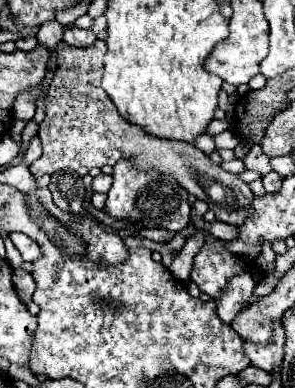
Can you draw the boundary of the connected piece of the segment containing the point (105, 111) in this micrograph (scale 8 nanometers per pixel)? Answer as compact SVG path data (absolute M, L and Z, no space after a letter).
M96 39L90 47L84 49L60 41L56 49L58 71L48 91L46 119L38 129L44 153L30 165L30 173L34 179L66 167L74 169L78 175L86 175L94 167L116 165L116 161L122 157L134 157L138 159L136 167L142 171L154 169L172 175L188 193L206 201L208 207L216 213L218 221L240 225L246 217L252 215L254 193L238 175L232 175L220 165L214 165L208 155L204 155L192 143L156 139L154 135L148 135L142 127L136 127L120 117L112 99L106 95L104 89L100 89L102 65L106 55L104 41Z

